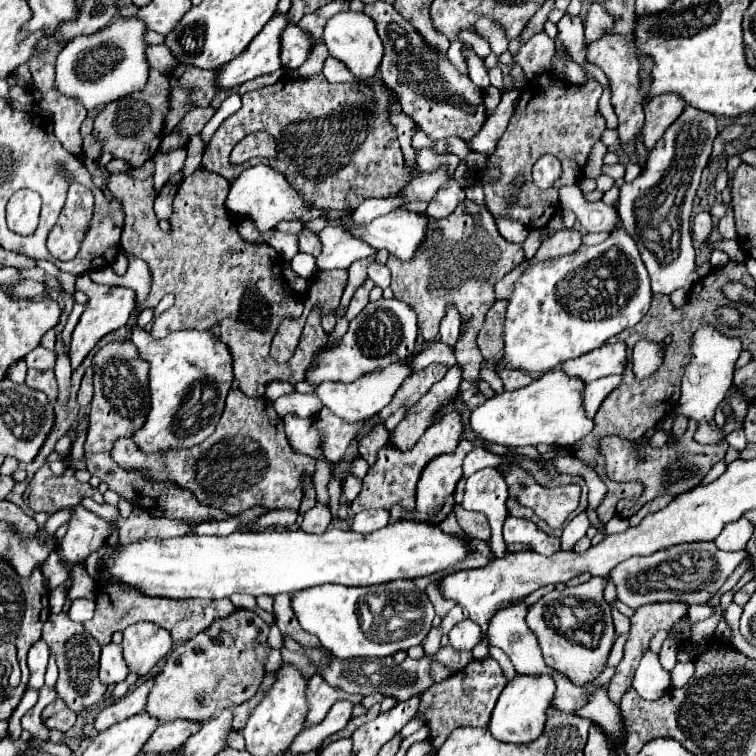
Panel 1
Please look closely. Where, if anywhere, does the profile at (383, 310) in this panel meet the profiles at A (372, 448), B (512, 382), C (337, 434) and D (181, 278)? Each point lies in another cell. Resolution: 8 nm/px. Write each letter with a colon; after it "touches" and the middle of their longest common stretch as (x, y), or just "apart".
A: apart
B: apart
C: apart
D: touches (313, 360)

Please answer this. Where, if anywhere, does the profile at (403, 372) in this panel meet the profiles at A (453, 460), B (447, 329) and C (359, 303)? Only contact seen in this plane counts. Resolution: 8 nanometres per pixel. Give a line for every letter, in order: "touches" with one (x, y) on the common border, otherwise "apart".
A: apart
B: apart
C: apart

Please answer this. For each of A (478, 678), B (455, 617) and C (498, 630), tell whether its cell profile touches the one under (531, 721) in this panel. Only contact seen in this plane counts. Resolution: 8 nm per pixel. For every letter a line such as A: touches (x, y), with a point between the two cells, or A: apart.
A: touches (495, 704)
B: apart
C: touches (534, 675)

